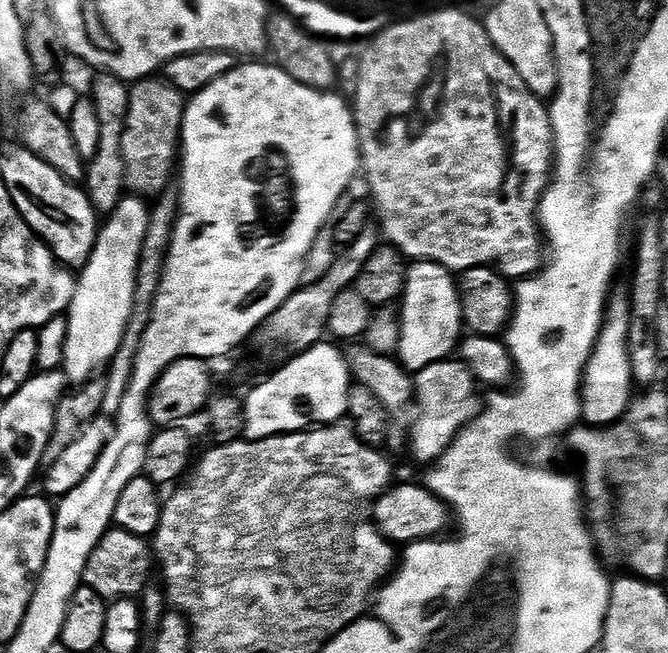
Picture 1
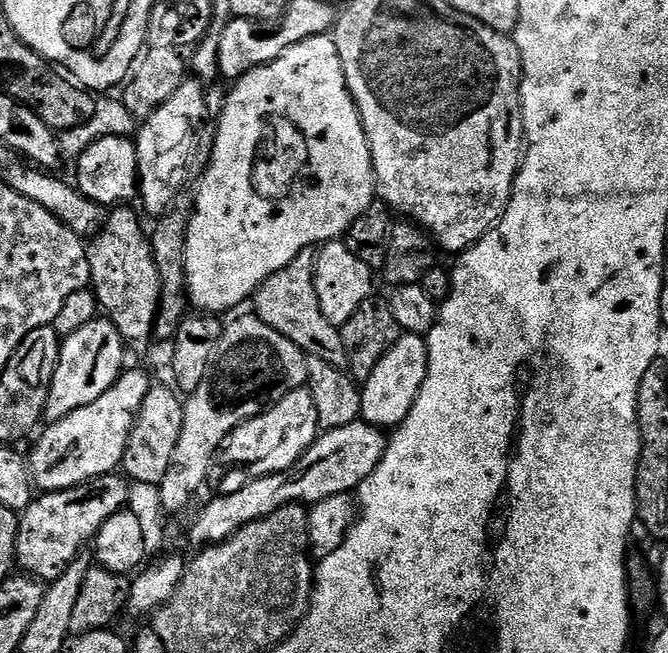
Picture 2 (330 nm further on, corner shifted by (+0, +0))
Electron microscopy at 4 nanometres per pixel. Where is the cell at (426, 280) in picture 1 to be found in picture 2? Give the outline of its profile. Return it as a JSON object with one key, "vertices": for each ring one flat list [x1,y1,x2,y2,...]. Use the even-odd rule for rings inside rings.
{"vertices":[[401,334,398,342,386,350,382,362,374,366,374,374,363,381,360,389,362,406,360,407,360,420,372,424,381,430,395,430,407,418,418,394,422,390,422,382,426,382,428,373,428,342,422,336,409,336]]}

